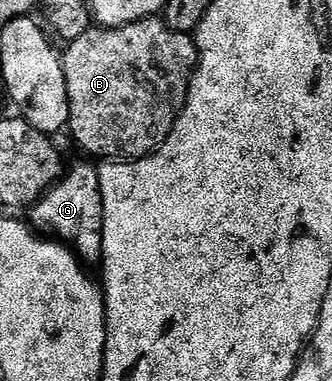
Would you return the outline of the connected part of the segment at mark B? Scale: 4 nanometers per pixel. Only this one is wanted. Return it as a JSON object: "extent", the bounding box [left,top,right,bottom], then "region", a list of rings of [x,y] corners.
{"extent":[62,17,200,162],"region":[[[163,17],[143,18],[134,24],[126,24],[118,28],[109,26],[93,25],[92,30],[86,28],[80,30],[78,40],[67,43],[62,50],[62,61],[64,63],[64,75],[66,76],[66,92],[68,93],[68,107],[70,116],[66,127],[67,133],[72,133],[72,138],[85,150],[88,155],[96,160],[107,160],[109,162],[136,162],[139,158],[145,158],[147,154],[153,154],[163,142],[168,139],[182,108],[188,99],[188,89],[192,83],[192,75],[200,60],[200,54],[196,50],[196,40],[193,35],[174,32],[165,24]]]}

